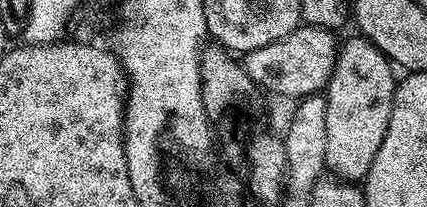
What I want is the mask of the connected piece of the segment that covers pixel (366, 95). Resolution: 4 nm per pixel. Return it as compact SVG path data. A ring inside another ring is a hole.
M357 39L341 41L334 73L324 89L328 129L324 158L326 168L342 182L365 181L394 109L395 69L371 40Z

